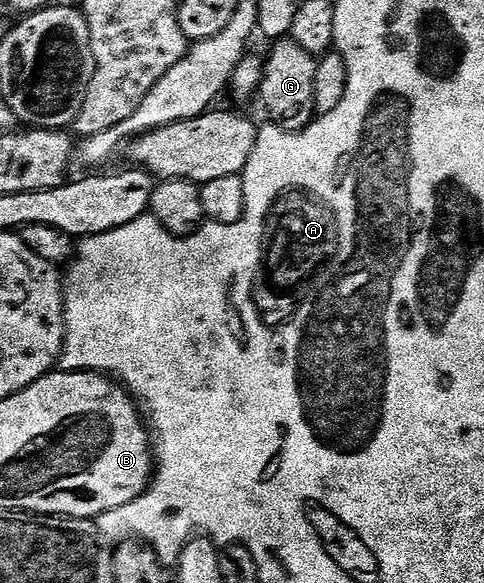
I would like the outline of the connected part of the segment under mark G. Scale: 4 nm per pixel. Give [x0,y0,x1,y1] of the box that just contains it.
[257,37,317,133]

